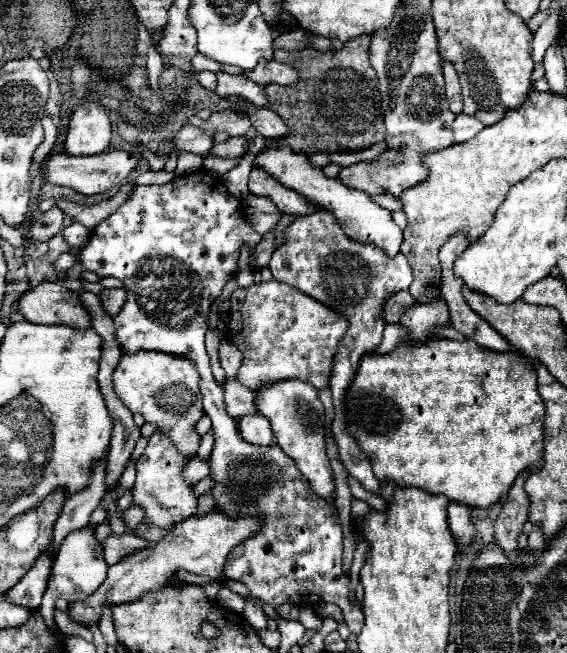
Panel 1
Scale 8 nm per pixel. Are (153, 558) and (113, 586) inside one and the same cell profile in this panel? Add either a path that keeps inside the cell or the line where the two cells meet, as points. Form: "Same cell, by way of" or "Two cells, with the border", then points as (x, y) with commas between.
Same cell, by way of (136, 575)

